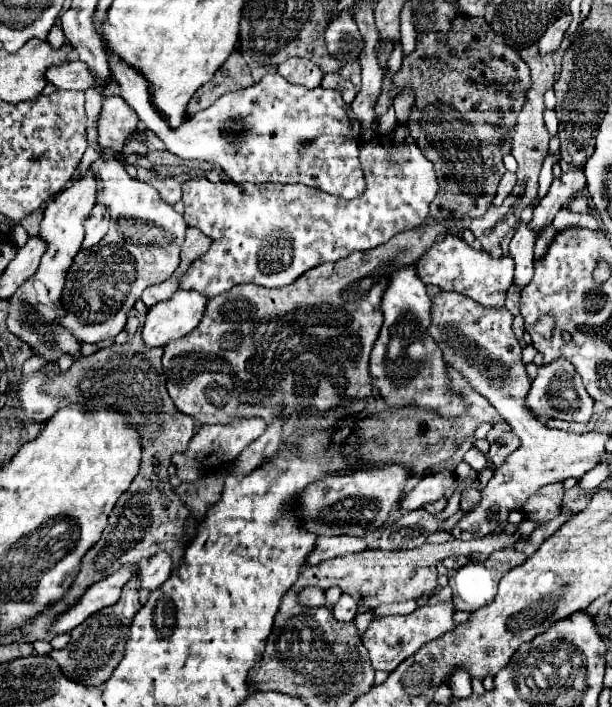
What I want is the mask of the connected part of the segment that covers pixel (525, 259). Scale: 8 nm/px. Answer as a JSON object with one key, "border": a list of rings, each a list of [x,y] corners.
{"border":[[[522,223],[516,231],[516,235],[510,241],[510,257],[514,259],[514,285],[518,289],[526,287],[530,283],[530,277],[534,275],[534,233],[528,229],[526,223]]]}

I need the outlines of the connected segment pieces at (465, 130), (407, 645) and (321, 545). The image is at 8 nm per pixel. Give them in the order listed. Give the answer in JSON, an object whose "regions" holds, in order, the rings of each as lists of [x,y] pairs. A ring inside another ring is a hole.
{"regions":[[[[463,14],[452,20],[452,31],[442,35],[442,33],[428,33],[428,35],[422,35],[418,37],[418,43],[416,43],[416,51],[408,57],[404,57],[404,63],[402,63],[402,69],[394,75],[394,83],[398,89],[412,89],[416,93],[416,105],[412,107],[412,113],[410,113],[410,121],[408,121],[408,131],[410,135],[414,137],[416,145],[422,149],[424,157],[428,161],[432,161],[434,169],[436,169],[436,177],[438,177],[438,183],[440,183],[440,191],[436,195],[436,199],[432,201],[430,205],[430,215],[434,219],[440,219],[440,221],[446,221],[446,219],[462,219],[462,217],[482,217],[486,213],[486,209],[492,205],[492,199],[496,195],[496,187],[502,179],[502,175],[506,173],[504,169],[504,163],[502,163],[502,157],[504,153],[510,153],[512,149],[512,135],[514,135],[514,125],[516,125],[516,117],[526,101],[526,89],[530,89],[530,69],[528,65],[520,59],[518,51],[514,51],[512,47],[508,47],[504,43],[502,37],[498,37],[490,25],[482,19],[482,17],[469,17]]],[[[438,603],[438,605],[424,605],[418,607],[414,613],[410,615],[396,615],[396,617],[382,617],[382,619],[374,619],[368,627],[368,631],[362,637],[364,647],[368,649],[370,655],[370,663],[376,671],[386,671],[392,673],[404,659],[408,659],[410,655],[414,655],[424,643],[442,637],[444,633],[452,631],[454,625],[454,605],[452,603]]],[[[346,535],[318,537],[310,557],[306,559],[306,565],[318,565],[324,559],[332,559],[332,557],[346,555],[346,553],[358,553],[358,551],[366,551],[366,549],[368,547],[364,545],[364,539],[360,539],[360,537],[346,537]]]]}

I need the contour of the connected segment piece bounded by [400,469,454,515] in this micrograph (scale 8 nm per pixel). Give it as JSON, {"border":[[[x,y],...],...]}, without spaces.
{"border":[[[442,469],[440,473],[426,475],[426,477],[414,487],[414,491],[410,491],[410,493],[402,499],[402,505],[400,505],[402,515],[404,515],[404,513],[410,513],[410,511],[414,511],[414,509],[420,509],[424,503],[438,501],[440,497],[448,495],[448,491],[450,491],[452,485],[454,485],[454,471],[450,471],[450,469]]]}

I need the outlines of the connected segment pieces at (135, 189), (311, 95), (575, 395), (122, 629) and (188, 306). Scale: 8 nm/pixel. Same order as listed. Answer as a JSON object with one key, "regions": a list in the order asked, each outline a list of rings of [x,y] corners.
{"regions":[[[[86,89],[86,117],[88,117],[88,127],[86,127],[86,141],[88,145],[96,145],[100,155],[98,159],[92,163],[94,169],[94,177],[98,177],[98,205],[104,205],[110,213],[110,229],[104,235],[104,239],[94,245],[88,251],[80,251],[68,271],[66,277],[66,287],[64,287],[64,309],[66,315],[60,319],[60,323],[70,329],[74,333],[74,337],[78,337],[84,343],[98,343],[98,341],[106,341],[116,337],[128,319],[128,313],[134,309],[136,299],[142,295],[142,291],[150,285],[158,285],[162,281],[166,281],[178,267],[180,263],[180,249],[184,243],[184,235],[186,235],[186,221],[180,213],[176,213],[172,209],[172,205],[164,203],[158,195],[158,191],[138,179],[132,179],[124,165],[120,163],[120,159],[110,159],[106,161],[104,157],[104,149],[98,145],[98,117],[102,111],[102,95],[96,89]]],[[[108,53],[108,63],[110,63],[110,73],[120,87],[122,99],[138,113],[144,127],[154,131],[166,143],[168,151],[182,159],[210,161],[210,163],[222,167],[222,171],[234,183],[244,183],[244,181],[250,181],[250,183],[302,183],[302,185],[316,187],[320,191],[326,191],[330,195],[338,195],[344,199],[354,199],[366,191],[364,173],[362,173],[362,167],[358,161],[358,149],[362,143],[360,141],[362,127],[358,125],[358,119],[354,117],[354,111],[350,109],[350,105],[344,103],[342,95],[336,93],[334,89],[324,89],[324,87],[306,89],[306,87],[288,83],[278,73],[266,75],[266,77],[262,77],[260,83],[254,83],[252,87],[222,95],[214,105],[196,113],[194,117],[186,117],[182,121],[182,125],[172,131],[172,129],[168,129],[164,117],[154,109],[150,95],[148,95],[146,79],[130,65],[124,65],[112,53]]],[[[556,359],[550,365],[538,367],[538,377],[534,379],[530,393],[526,395],[526,407],[536,417],[548,417],[548,419],[562,419],[562,421],[576,421],[576,423],[588,423],[592,417],[594,401],[588,397],[582,379],[566,359]]],[[[134,577],[130,581],[130,585],[126,585],[122,589],[122,597],[116,605],[106,607],[106,609],[94,613],[92,617],[88,617],[82,625],[78,625],[70,633],[70,643],[66,649],[50,653],[50,657],[60,665],[60,669],[72,681],[76,679],[78,683],[98,685],[98,683],[104,683],[106,679],[110,679],[114,665],[118,665],[122,655],[124,655],[124,645],[128,641],[128,635],[130,635],[130,623],[142,607],[138,601],[138,587],[140,587],[140,581],[138,581],[138,577]]],[[[176,291],[172,299],[148,309],[142,327],[146,347],[166,347],[168,341],[188,335],[202,319],[206,297],[196,291]]]]}

